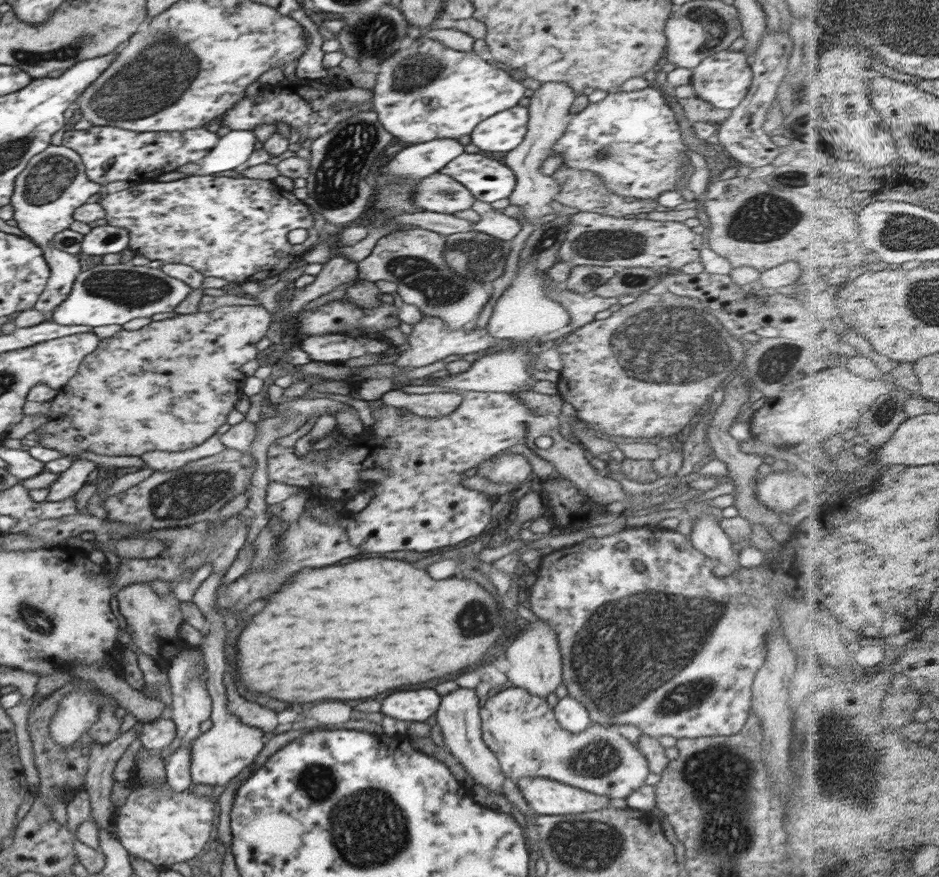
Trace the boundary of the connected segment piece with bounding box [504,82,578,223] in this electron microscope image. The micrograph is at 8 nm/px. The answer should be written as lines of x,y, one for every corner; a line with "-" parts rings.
545,82
535,91
528,94
529,121
527,131
522,142
506,153
505,165
509,166
515,174
516,184
512,194
509,196
510,204
522,208
524,220
533,223
538,218
553,214
550,202
555,200
557,194
561,191
561,184
552,176
544,175
540,171
540,166
549,157
554,144
562,138
566,132
568,120
570,117
570,107
577,97
578,93
570,88
566,83

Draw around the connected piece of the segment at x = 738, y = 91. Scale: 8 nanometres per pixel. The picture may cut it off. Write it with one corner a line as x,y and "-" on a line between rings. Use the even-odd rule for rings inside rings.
723,50
704,58
692,69
690,83
702,102
710,102
716,108
733,110
747,95
753,79
748,58
742,51

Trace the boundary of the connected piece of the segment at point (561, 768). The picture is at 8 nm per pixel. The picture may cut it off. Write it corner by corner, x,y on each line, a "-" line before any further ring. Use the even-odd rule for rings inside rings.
509,686
493,691
492,696
480,709
481,732
486,747
496,756
502,773
512,781
522,778
542,777
562,782
591,794
611,798
630,796
645,784
650,774
648,762
635,744
619,734
619,726
602,726
592,723
580,734
570,734
556,721
554,709
548,706
546,697
530,694
526,689

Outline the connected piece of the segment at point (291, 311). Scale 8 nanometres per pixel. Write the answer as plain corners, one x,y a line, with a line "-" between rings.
338,254
332,256
331,260
323,265
323,270
315,276
314,281
301,288
302,290
295,290
294,298
290,300
289,306
284,309
285,314
291,316
289,321
295,322
295,318
302,311
302,307
306,306
310,301
330,294
336,286
355,280
358,277
357,263
350,262
350,260

